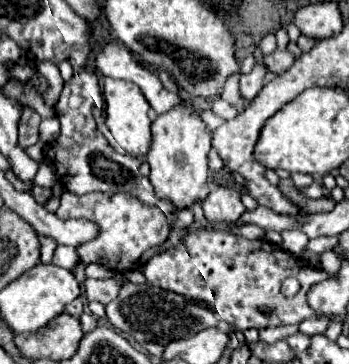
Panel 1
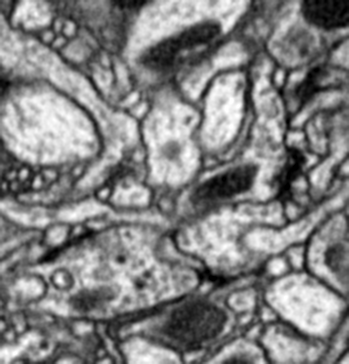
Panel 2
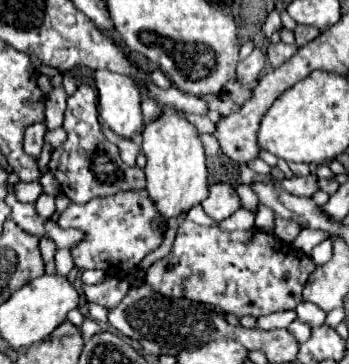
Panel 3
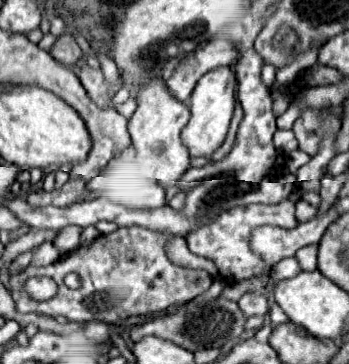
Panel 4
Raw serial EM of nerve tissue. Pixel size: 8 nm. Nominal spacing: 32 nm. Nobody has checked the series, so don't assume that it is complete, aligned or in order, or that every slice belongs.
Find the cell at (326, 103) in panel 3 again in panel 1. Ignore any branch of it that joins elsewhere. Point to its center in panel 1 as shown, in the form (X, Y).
(314, 133)

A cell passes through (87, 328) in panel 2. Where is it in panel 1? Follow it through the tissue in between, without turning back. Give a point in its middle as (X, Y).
(270, 334)

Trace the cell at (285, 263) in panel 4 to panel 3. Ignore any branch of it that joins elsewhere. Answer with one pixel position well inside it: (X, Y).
(63, 262)

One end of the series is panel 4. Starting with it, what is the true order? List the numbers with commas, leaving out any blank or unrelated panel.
4, 2, 1, 3

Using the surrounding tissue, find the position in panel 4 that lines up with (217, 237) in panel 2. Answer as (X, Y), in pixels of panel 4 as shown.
(229, 238)

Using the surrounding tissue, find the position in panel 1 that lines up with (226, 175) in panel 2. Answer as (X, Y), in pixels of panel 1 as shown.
(118, 167)

